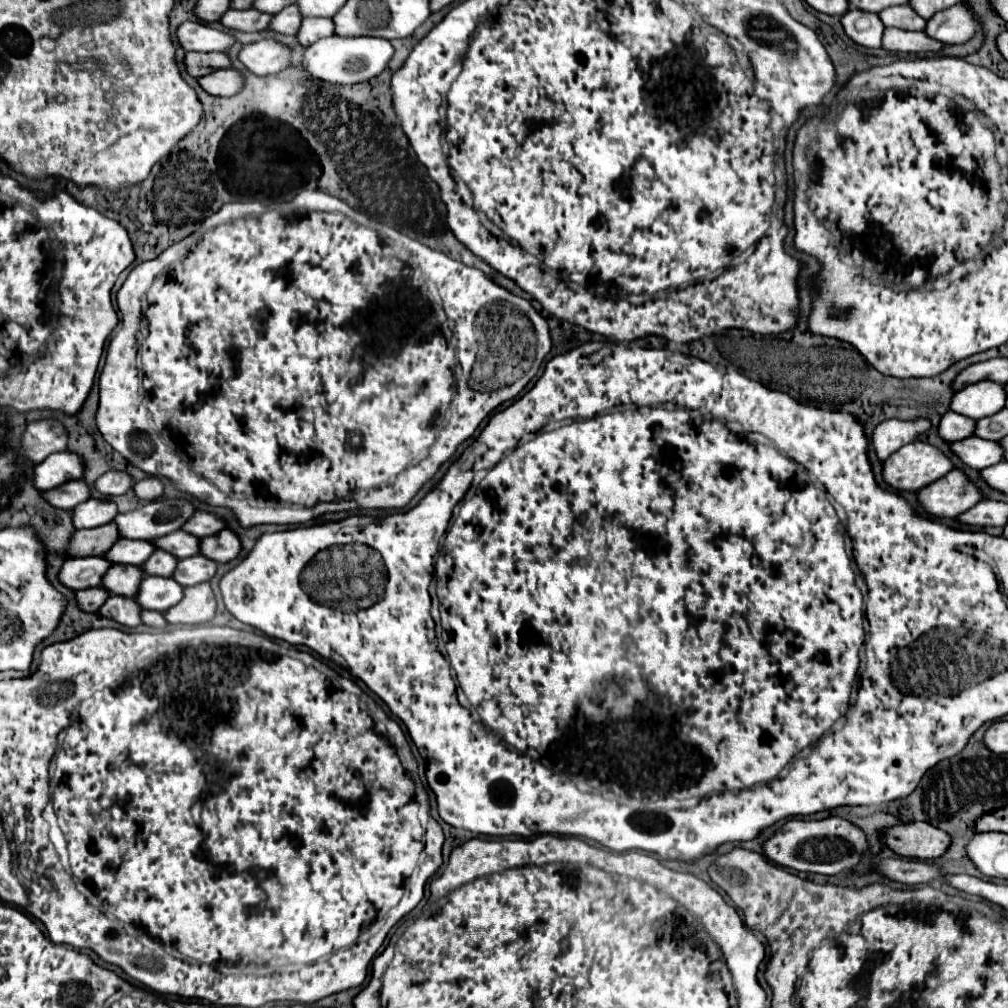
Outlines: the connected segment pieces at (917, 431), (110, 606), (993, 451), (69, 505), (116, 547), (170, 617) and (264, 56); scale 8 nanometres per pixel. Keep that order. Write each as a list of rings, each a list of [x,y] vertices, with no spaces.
[[[925,418],[915,420],[887,420],[881,422],[873,432],[873,448],[879,460],[889,458],[897,448],[917,440],[923,432],[931,428],[931,422]]]
[[[109,596],[109,600],[99,608],[99,614],[131,628],[141,624],[141,606],[129,596]]]
[[[969,436],[965,440],[953,442],[951,450],[971,468],[983,470],[1005,460],[1005,450],[995,440],[983,440],[979,436]]]
[[[71,480],[57,488],[45,490],[43,496],[45,496],[45,500],[49,500],[49,504],[53,504],[57,508],[73,510],[77,504],[85,502],[91,496],[91,490],[83,480]]]
[[[119,538],[117,544],[113,544],[113,548],[105,554],[105,558],[109,558],[109,562],[113,564],[133,564],[133,566],[141,566],[147,562],[147,558],[157,550],[155,544],[151,544],[149,540],[129,540],[129,538]]]
[[[209,582],[185,588],[183,600],[165,612],[169,624],[207,624],[213,620],[217,610],[217,600]]]
[[[259,40],[247,44],[239,60],[247,66],[249,72],[257,76],[267,76],[285,70],[291,64],[291,48],[279,40]]]

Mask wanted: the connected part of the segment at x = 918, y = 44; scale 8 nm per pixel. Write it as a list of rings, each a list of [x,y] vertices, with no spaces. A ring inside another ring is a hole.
[[[887,28],[883,36],[883,48],[895,52],[939,52],[943,46],[943,42],[927,36],[925,32]]]

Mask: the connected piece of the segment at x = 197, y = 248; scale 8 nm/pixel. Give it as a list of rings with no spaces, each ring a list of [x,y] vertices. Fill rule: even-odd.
[[[345,184],[345,200],[321,190],[305,188],[295,194],[290,192],[288,205],[285,199],[283,204],[269,206],[270,199],[259,194],[243,202],[227,203],[217,214],[206,218],[201,229],[193,236],[169,246],[157,258],[135,266],[117,292],[121,324],[109,342],[105,366],[99,376],[99,432],[137,468],[151,476],[171,478],[179,490],[185,490],[207,504],[231,508],[239,524],[245,528],[255,524],[309,522],[325,512],[331,512],[331,506],[321,502],[347,500],[353,492],[363,490],[373,490],[373,498],[341,508],[407,506],[419,488],[437,472],[437,468],[451,458],[455,448],[477,430],[481,420],[505,400],[513,400],[527,386],[551,350],[549,326],[525,298],[513,296],[505,288],[497,286],[481,270],[455,262],[443,252],[431,250],[419,240],[401,234],[397,228],[371,218],[376,215],[369,214],[362,207],[351,206],[349,192]],[[217,228],[225,228],[225,238],[217,236]],[[171,318],[175,318],[177,324],[171,326]],[[457,370],[461,370],[463,376],[459,376]],[[515,376],[521,378],[513,382]]]

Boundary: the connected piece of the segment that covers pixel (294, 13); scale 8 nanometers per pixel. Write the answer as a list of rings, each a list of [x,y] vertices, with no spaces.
[[[293,4],[293,6],[281,10],[281,12],[273,18],[273,22],[271,22],[269,28],[277,30],[277,32],[281,32],[281,34],[295,34],[295,32],[299,32],[301,22],[303,22],[303,14],[301,14],[299,6]]]

